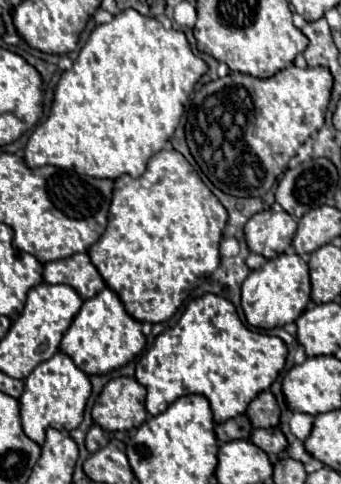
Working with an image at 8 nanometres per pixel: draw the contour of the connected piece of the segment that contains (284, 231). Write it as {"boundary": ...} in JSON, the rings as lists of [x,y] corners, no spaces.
{"boundary":[[[266,209],[250,217],[244,227],[244,239],[252,253],[272,259],[290,247],[294,231],[296,221],[288,213]]]}

